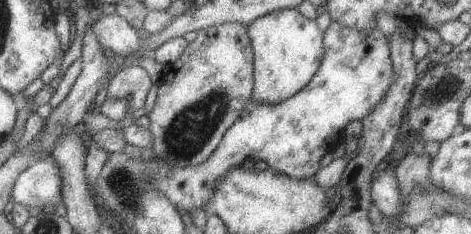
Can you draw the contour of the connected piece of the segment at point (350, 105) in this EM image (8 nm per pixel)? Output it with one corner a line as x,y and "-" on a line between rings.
330,21
322,32
322,47
324,56
318,70
302,90
275,105
257,103
251,98
203,163
171,167
154,152
150,160
143,160
139,147
128,143
123,147
124,154
142,160
145,178
168,199
180,216
192,208
202,209
219,179
232,167
240,167
244,160
262,160
274,172
298,181
313,177
322,156
332,152
344,139
342,133
348,122
361,121
376,109
395,77
387,36
378,27
371,33
361,33

